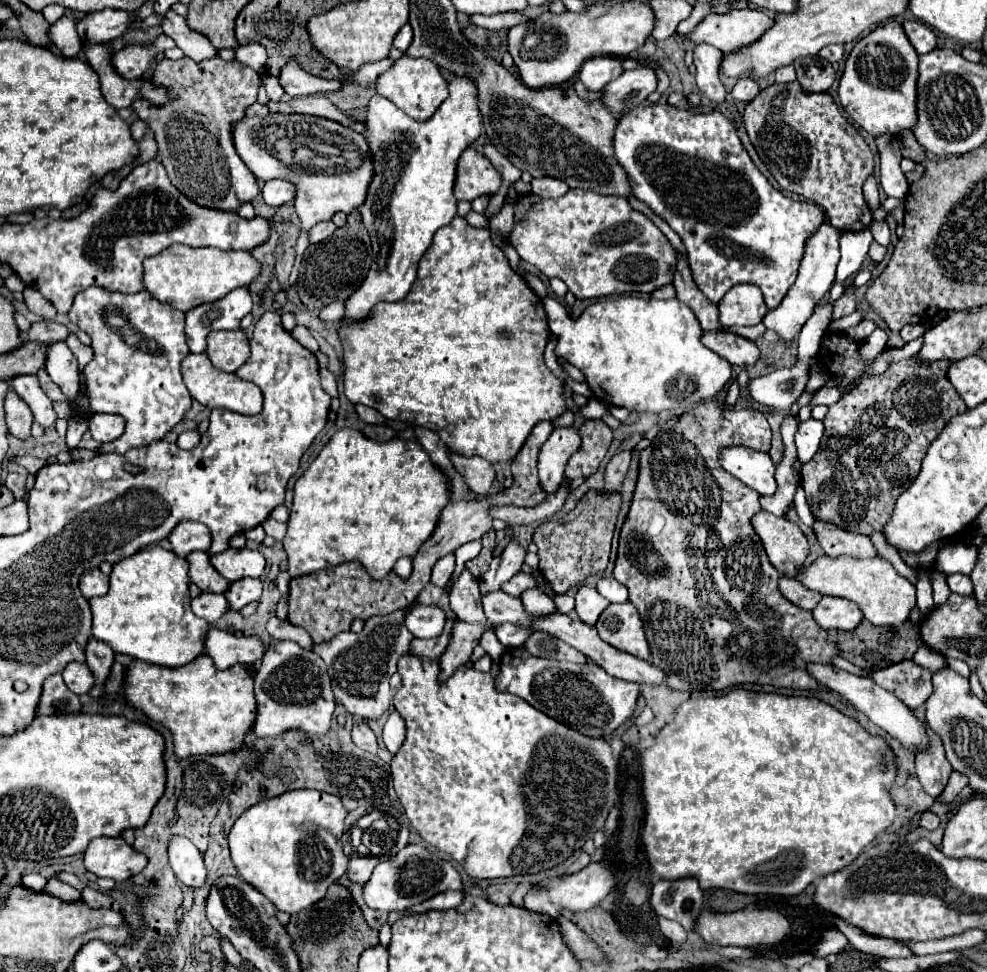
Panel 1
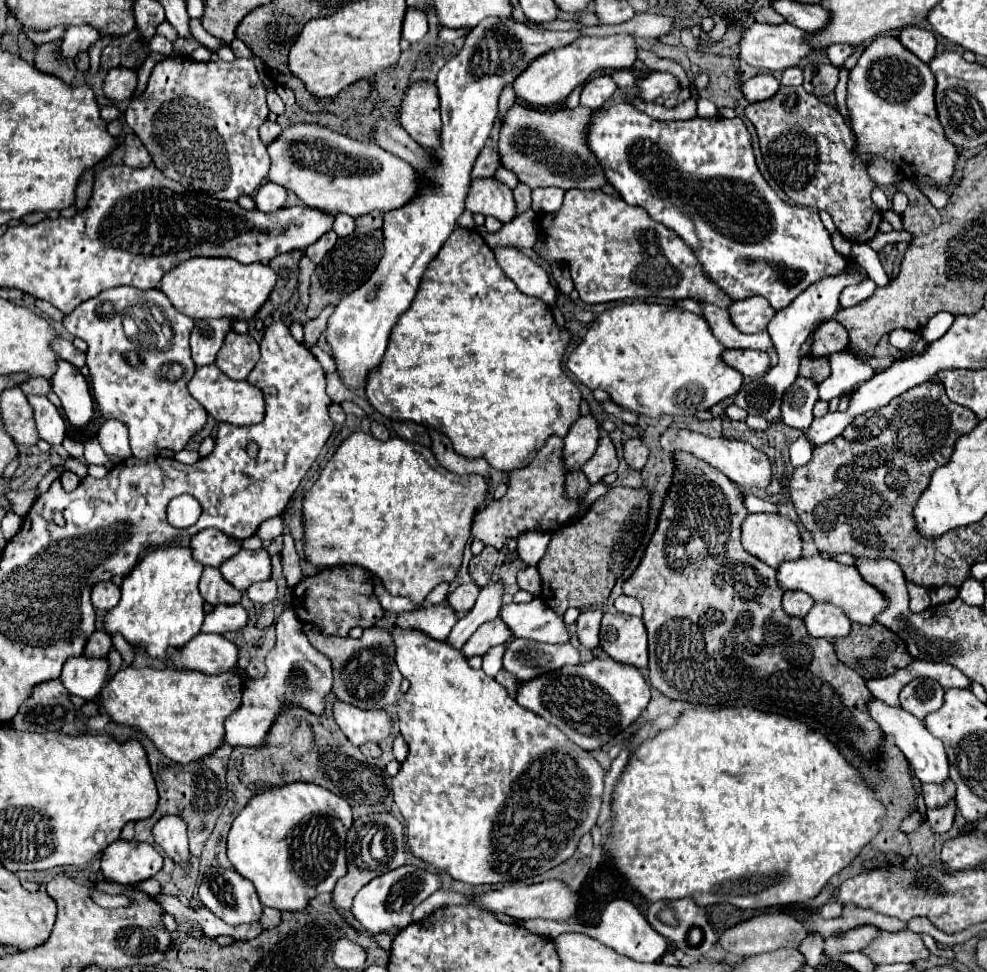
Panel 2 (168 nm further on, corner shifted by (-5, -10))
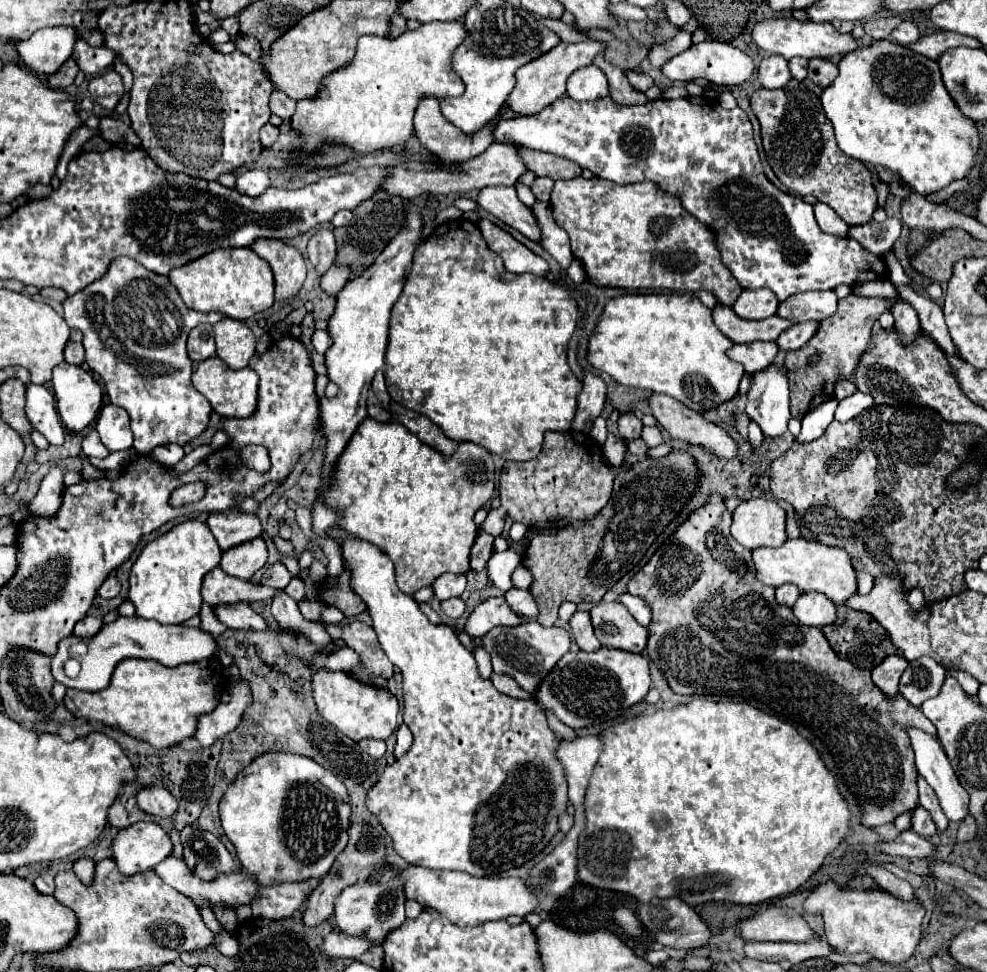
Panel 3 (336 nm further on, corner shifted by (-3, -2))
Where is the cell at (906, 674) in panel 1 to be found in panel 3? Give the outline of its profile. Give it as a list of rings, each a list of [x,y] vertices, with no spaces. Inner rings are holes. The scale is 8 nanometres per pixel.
[[[921,656],[909,662],[905,672],[901,674],[899,692],[909,704],[921,706],[927,698],[933,698],[939,694],[945,676],[947,676],[947,670],[941,664],[937,664],[933,658]]]

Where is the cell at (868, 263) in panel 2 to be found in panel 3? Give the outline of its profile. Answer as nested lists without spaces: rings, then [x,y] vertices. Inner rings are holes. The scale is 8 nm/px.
[[[899,286],[896,288],[901,298],[909,302],[911,306],[915,306],[915,310],[917,310],[917,314],[919,314],[919,320],[921,320],[921,328],[923,328],[925,332],[929,332],[929,334],[935,338],[935,342],[937,342],[947,354],[959,356],[959,352],[955,352],[955,342],[951,340],[951,336],[949,336],[949,332],[947,332],[947,324],[945,324],[945,320],[943,320],[943,310],[941,310],[941,306],[937,306],[933,300],[917,294],[917,292],[909,286]]]

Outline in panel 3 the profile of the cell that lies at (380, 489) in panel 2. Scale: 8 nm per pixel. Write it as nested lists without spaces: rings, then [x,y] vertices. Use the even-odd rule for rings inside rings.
[[[365,418],[351,436],[337,464],[339,466],[335,468],[333,484],[325,494],[325,500],[335,510],[343,512],[341,528],[367,542],[373,542],[389,554],[395,564],[399,590],[411,596],[419,588],[431,586],[433,580],[445,572],[469,572],[469,552],[479,532],[473,518],[475,512],[485,506],[495,492],[495,466],[487,448],[475,446],[473,442],[459,442],[449,466],[449,456],[423,444],[403,424]]]

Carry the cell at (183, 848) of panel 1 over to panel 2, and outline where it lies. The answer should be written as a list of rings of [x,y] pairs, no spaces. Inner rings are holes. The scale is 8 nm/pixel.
[[[163,816],[155,828],[153,828],[155,842],[167,852],[167,856],[181,866],[183,870],[189,870],[191,864],[191,852],[187,842],[187,826],[179,816]]]

